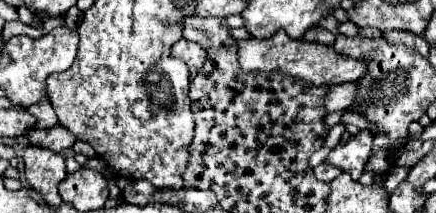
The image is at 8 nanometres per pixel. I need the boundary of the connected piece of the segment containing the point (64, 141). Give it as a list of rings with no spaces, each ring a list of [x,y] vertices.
[[[55,125],[53,129],[45,129],[45,131],[27,131],[21,137],[27,139],[29,145],[37,145],[37,147],[49,149],[53,153],[69,149],[77,141],[75,135],[71,135],[71,131],[67,131],[63,125]]]

